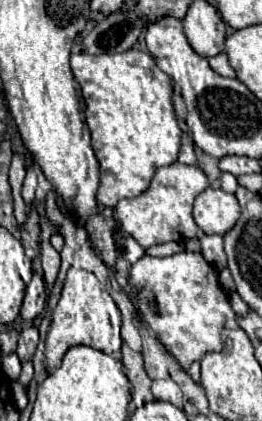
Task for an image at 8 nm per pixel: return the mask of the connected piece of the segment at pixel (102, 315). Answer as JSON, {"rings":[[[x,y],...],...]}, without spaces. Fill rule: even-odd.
{"rings":[[[71,267],[67,271],[67,279],[59,297],[59,303],[52,313],[52,320],[45,339],[45,357],[51,369],[61,365],[63,355],[73,345],[89,345],[103,353],[117,353],[122,346],[121,313],[112,299],[105,291],[105,287],[97,281],[97,277],[89,271]]]}

